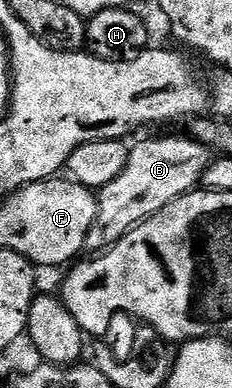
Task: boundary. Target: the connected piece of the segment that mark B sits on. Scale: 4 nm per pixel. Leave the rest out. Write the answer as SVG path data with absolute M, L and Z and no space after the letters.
M185 137L146 138L133 143L126 170L112 184L97 191L98 215L86 237L87 255L97 256L111 250L125 234L201 183L212 163L212 151L203 142Z

